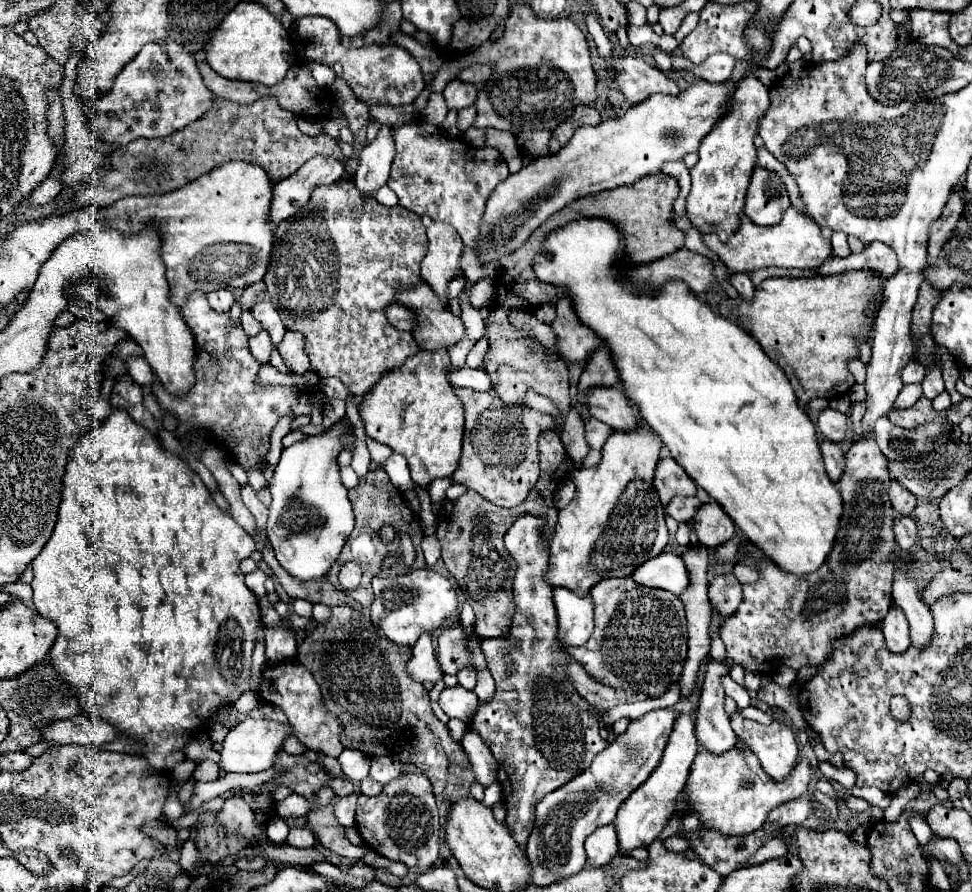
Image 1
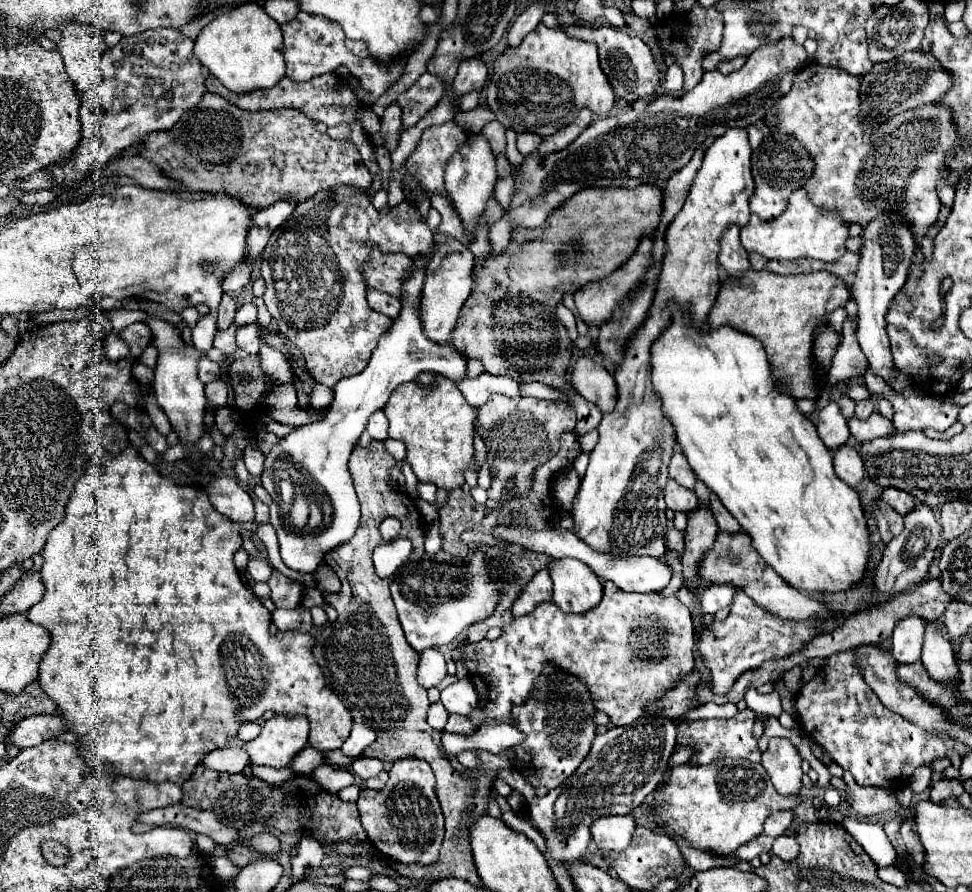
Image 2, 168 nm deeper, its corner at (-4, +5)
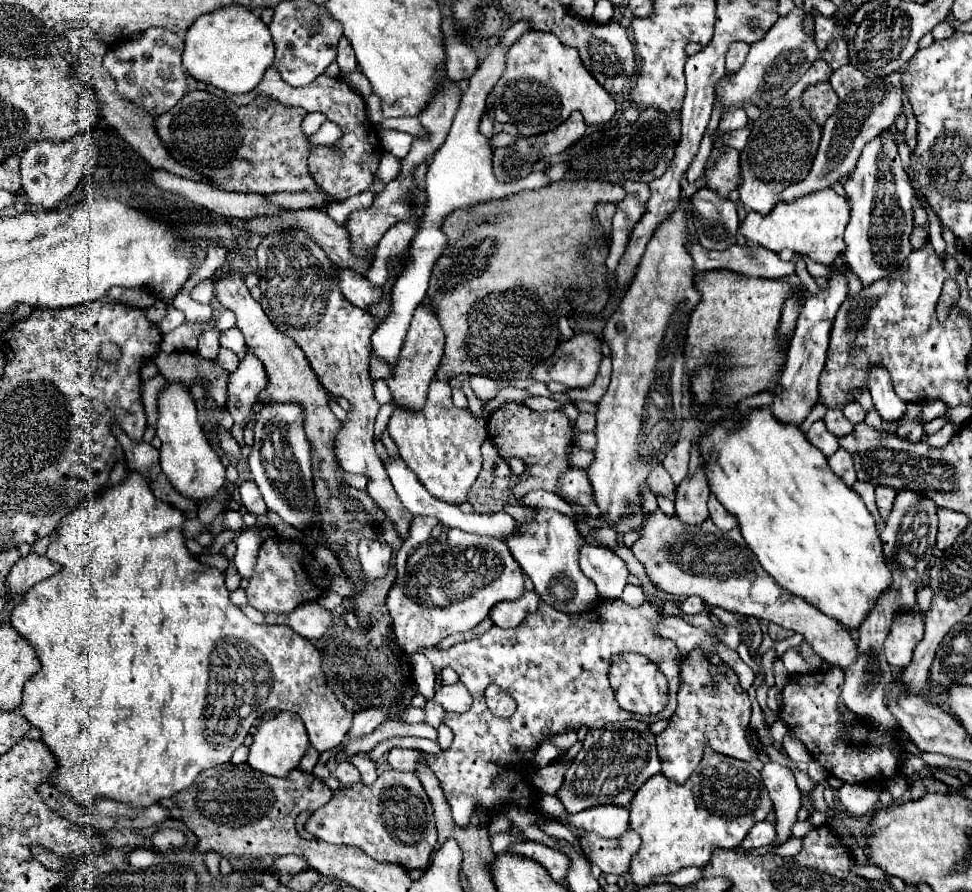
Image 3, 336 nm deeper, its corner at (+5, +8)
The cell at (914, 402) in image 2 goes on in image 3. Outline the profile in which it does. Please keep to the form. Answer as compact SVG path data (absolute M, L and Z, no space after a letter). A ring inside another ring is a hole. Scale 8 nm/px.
M908 403L908 411L906 415L900 419L900 429L896 431L902 439L910 439L910 441L920 441L922 433L924 433L924 425L916 421L916 417L920 415L922 405L918 403Z

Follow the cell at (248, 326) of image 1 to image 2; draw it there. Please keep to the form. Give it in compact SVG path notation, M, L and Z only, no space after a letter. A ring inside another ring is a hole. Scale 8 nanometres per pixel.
M245 324L237 330L237 346L247 354L259 354L259 328L257 324Z

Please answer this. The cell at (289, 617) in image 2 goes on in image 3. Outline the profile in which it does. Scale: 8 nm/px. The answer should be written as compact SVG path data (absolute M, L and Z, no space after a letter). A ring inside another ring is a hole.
M304 603L288 615L264 613L264 617L268 625L288 625L304 639L322 639L334 627L332 611L324 609L320 603Z

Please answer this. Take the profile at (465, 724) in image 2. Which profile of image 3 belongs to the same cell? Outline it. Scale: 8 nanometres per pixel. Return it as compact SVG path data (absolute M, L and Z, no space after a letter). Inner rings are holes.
M432 699L426 701L424 705L424 711L426 711L426 723L430 723L432 727L438 727L442 723L442 717L444 717L444 709L440 705L436 705Z

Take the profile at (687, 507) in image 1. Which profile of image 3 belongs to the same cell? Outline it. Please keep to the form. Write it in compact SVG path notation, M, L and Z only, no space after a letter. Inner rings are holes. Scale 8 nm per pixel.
M658 465L658 467L654 467L650 471L650 475L648 475L648 487L652 489L652 493L662 493L668 499L674 499L674 483L672 483L668 471L662 465Z

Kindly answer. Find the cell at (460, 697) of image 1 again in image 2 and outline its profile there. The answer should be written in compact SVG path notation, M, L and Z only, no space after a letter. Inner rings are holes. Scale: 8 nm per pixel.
M461 678L441 692L441 702L449 714L469 716L479 706L479 696L473 682L469 682L469 678Z

